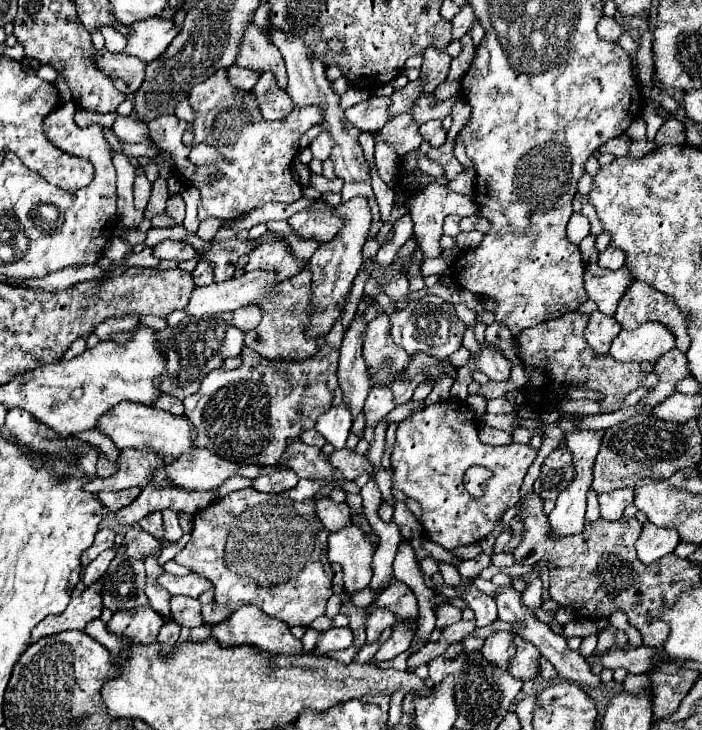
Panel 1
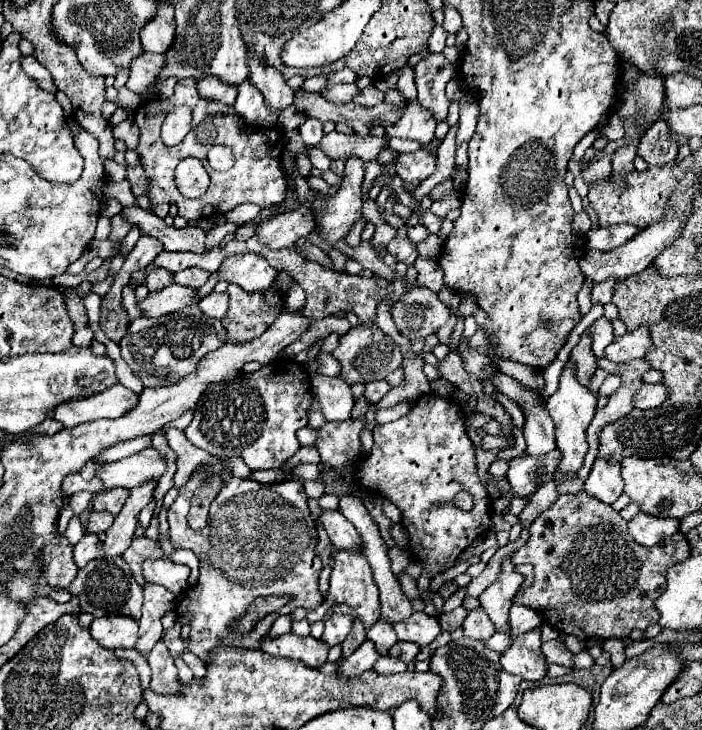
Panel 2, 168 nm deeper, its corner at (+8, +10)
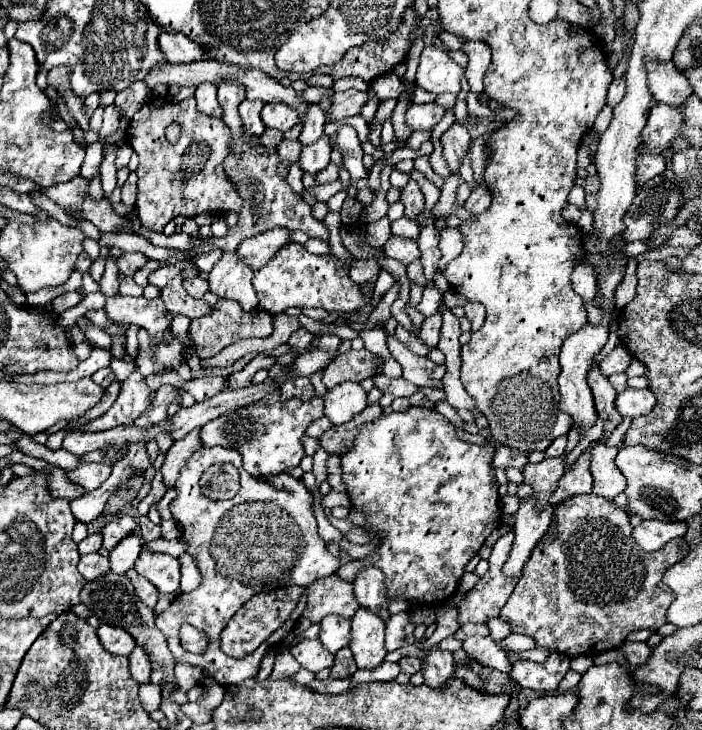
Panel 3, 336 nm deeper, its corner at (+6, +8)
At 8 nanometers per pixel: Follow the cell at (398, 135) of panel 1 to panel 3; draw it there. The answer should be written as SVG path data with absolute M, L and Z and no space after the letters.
M321 136L313 146L303 146L301 156L299 156L299 166L307 174L317 174L327 168L329 164L329 154L331 154L331 144L327 136Z

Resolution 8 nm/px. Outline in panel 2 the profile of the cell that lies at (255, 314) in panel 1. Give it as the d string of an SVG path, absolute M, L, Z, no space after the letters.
M211 292L203 300L199 300L199 308L211 316L211 318L223 318L227 314L227 304L229 304L229 294L227 292Z

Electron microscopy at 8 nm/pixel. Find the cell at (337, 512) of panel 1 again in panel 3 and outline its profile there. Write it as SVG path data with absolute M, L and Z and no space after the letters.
M377 568L361 570L361 574L355 580L355 598L357 598L361 608L365 606L365 610L375 612L383 620L389 620L383 578L381 578Z

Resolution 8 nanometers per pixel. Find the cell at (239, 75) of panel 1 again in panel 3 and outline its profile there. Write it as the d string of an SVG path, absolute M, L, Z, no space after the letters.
M205 82L201 86L197 86L195 90L195 100L197 100L197 110L201 114L207 114L207 116L215 116L215 118L221 118L223 110L217 102L217 86Z

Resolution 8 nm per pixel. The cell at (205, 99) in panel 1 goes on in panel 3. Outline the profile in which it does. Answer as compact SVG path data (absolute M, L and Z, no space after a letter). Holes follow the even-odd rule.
M149 98L143 108L133 116L127 138L131 148L139 156L137 168L137 218L153 230L163 232L171 214L183 214L193 218L201 212L237 212L241 210L241 198L233 194L233 186L223 172L223 160L229 154L229 128L221 118L209 118L197 112L195 98L171 104L165 98ZM177 122L181 136L177 144L167 142L165 128Z

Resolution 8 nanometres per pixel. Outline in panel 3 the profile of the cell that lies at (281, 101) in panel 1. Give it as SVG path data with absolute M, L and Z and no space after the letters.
M243 100L239 106L243 126L251 136L261 136L265 132L265 124L261 122L261 108L263 108L263 102L257 102L257 100Z

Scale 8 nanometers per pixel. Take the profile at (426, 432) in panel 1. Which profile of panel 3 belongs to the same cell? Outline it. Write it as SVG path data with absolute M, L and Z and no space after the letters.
M411 406L409 410L405 412L389 412L389 414L383 414L381 418L373 420L373 422L367 422L359 434L355 436L355 442L351 448L347 448L345 452L339 454L339 460L341 460L341 470L343 470L343 482L345 482L345 488L347 488L347 494L349 494L349 500L353 504L355 510L363 512L367 516L367 522L363 526L365 532L373 532L377 530L381 534L383 540L379 540L377 548L365 556L363 560L359 562L347 562L345 566L341 564L339 570L337 570L337 576L345 582L355 582L357 574L361 570L365 570L367 566L377 566L383 576L385 576L385 596L387 600L407 600L407 602L415 602L415 604L423 604L423 606L439 606L443 604L447 598L451 598L457 590L457 582L459 578L465 574L465 566L467 562L479 552L479 548L483 546L485 538L499 526L499 520L497 520L497 480L495 480L495 472L493 472L493 456L495 456L495 446L492 443L485 445L478 445L469 442L463 442L455 436L455 428L449 420L445 420L445 416L441 416L437 410L427 410L427 408L415 408Z

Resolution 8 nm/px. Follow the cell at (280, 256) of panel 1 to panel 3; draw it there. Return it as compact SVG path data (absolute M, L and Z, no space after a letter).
M225 252L209 274L209 290L219 298L239 302L243 310L253 310L257 306L257 294L251 286L253 274L233 252Z

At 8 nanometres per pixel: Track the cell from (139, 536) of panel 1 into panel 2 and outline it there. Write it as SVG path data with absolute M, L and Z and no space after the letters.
M137 536L133 538L131 546L123 552L123 560L131 566L135 580L139 582L139 586L145 584L143 574L141 574L141 564L143 560L163 558L163 550L161 544L157 540L149 540L147 536Z

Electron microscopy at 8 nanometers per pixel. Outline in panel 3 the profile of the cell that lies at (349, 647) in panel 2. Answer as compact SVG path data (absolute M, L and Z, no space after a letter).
M345 648L335 654L335 664L331 668L329 678L349 678L349 676L353 676L355 670L357 670L357 666L353 660L353 652L349 648Z

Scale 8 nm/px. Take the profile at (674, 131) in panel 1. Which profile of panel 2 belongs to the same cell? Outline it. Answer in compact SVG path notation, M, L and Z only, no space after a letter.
M657 120L643 134L637 150L647 164L667 164L677 156L677 142L665 120Z

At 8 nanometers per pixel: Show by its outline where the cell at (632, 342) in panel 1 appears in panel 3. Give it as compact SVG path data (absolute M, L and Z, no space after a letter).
M617 346L611 354L607 354L607 356L599 362L599 372L609 378L611 374L625 372L629 364L631 364L631 354L629 354L623 346Z

